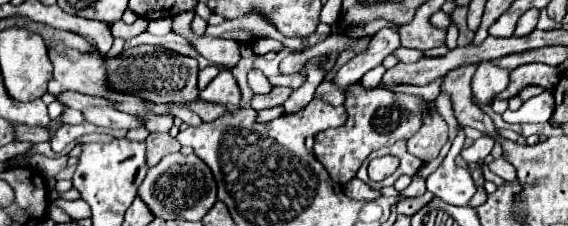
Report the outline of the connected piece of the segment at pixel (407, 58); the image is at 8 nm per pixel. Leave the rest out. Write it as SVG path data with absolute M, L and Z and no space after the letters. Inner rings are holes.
M400 47L394 55L398 55L398 59L400 59L402 63L414 63L414 61L418 61L420 57L424 57L422 51L418 51L418 49L406 49L406 47Z

